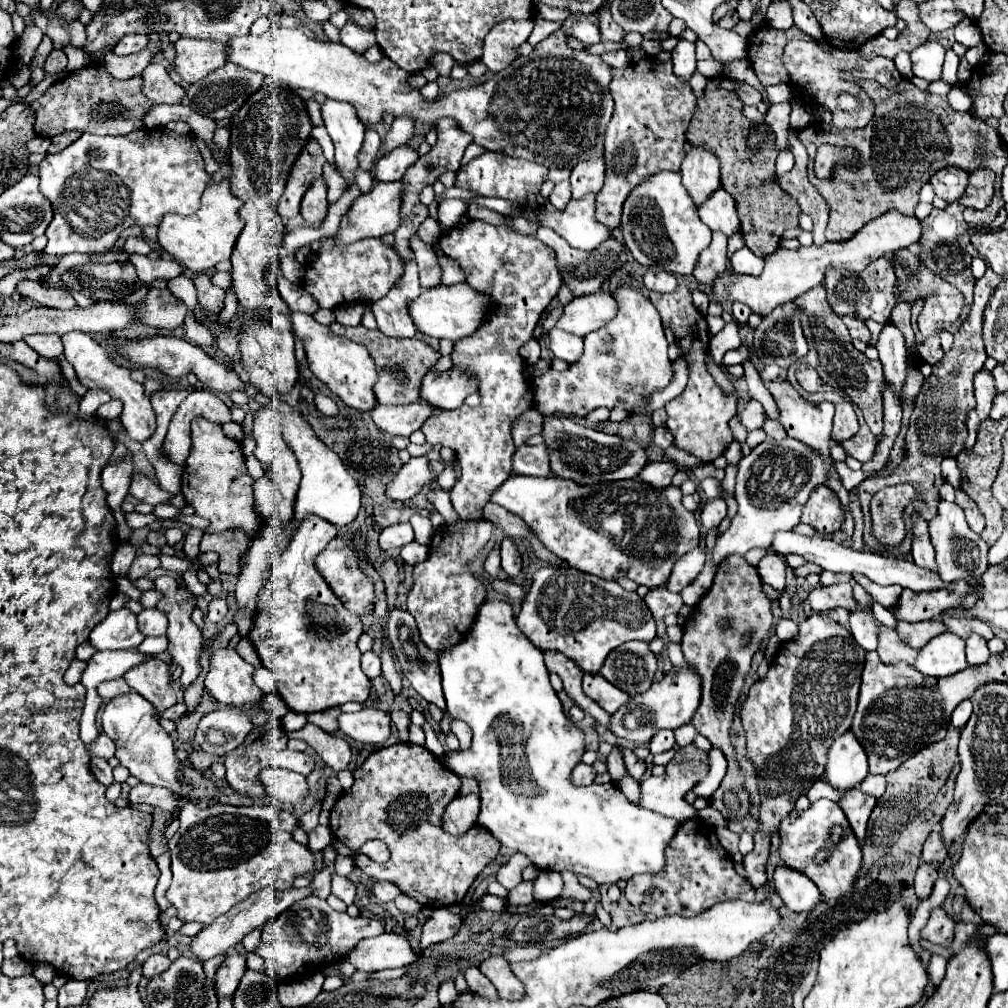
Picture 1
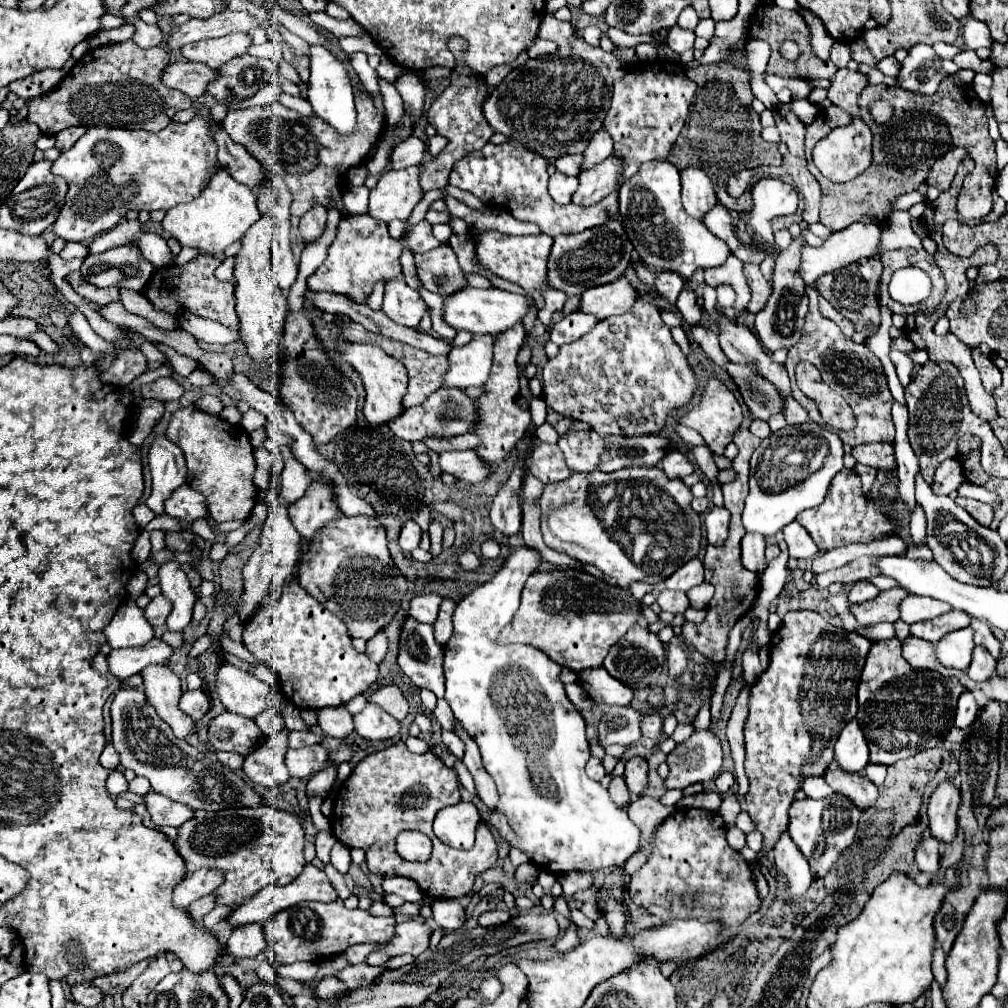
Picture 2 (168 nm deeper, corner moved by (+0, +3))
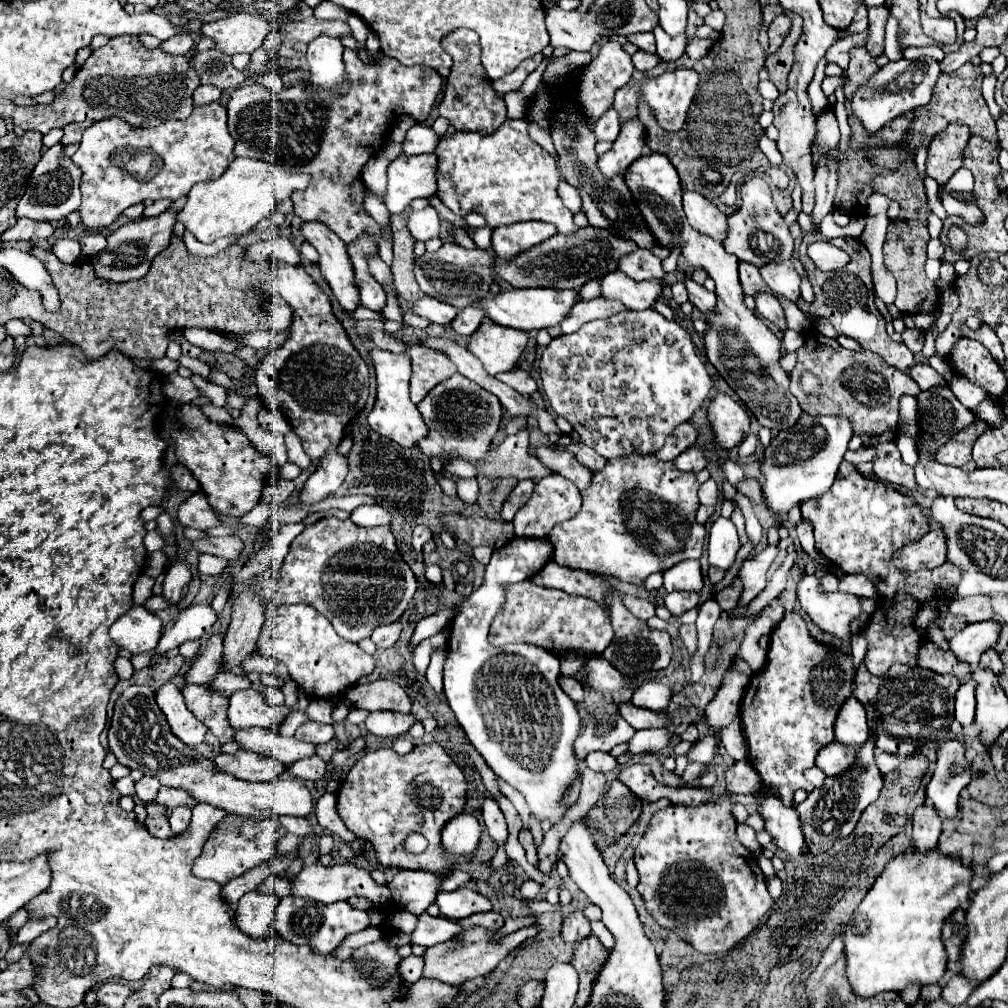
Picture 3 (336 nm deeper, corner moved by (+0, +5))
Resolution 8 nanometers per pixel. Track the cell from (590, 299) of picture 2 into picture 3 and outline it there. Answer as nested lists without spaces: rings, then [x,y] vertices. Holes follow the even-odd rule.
[[[615,270],[601,280],[601,298],[619,300],[627,310],[643,310],[651,308],[651,304],[661,294],[659,280],[635,282],[627,274]]]

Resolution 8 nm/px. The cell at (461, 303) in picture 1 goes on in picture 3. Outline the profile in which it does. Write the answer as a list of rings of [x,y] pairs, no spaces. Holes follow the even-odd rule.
[[[509,288],[509,290],[501,290],[495,296],[479,300],[477,306],[485,312],[485,318],[493,320],[495,324],[531,332],[531,330],[541,330],[541,328],[549,328],[549,326],[559,324],[569,314],[569,310],[573,308],[575,302],[577,302],[577,290]]]

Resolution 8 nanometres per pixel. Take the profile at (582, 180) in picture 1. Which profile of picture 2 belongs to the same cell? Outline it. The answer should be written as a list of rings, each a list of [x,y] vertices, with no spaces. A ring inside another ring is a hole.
[[[605,128],[597,130],[593,134],[593,138],[589,140],[589,146],[585,150],[585,168],[591,168],[593,164],[597,164],[603,158],[611,156],[611,152],[613,152],[613,140],[611,140],[611,136],[607,134]]]

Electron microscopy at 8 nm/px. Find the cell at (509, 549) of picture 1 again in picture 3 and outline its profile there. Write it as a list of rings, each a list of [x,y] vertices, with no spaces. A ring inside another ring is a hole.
[[[521,480],[521,482],[517,482],[517,486],[515,486],[515,488],[511,490],[511,494],[505,498],[499,516],[501,516],[505,522],[511,522],[513,516],[515,516],[515,512],[517,512],[523,504],[527,504],[527,500],[529,500],[533,488],[535,488],[533,480]]]

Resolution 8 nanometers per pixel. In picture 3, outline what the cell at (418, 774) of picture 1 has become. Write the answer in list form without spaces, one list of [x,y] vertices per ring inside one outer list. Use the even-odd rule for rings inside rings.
[[[419,744],[409,754],[397,754],[393,748],[367,752],[349,770],[337,792],[337,812],[345,826],[359,838],[367,840],[381,866],[401,870],[429,870],[439,878],[447,876],[459,856],[443,852],[441,828],[447,820],[465,808],[467,782],[461,768],[439,744]],[[419,832],[429,840],[423,854],[403,850],[407,834]]]

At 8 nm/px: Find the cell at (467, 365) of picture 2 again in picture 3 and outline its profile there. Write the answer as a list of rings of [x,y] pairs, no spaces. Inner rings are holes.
[[[485,318],[479,330],[469,338],[467,350],[481,360],[489,376],[495,376],[515,366],[525,344],[527,332],[505,328]]]

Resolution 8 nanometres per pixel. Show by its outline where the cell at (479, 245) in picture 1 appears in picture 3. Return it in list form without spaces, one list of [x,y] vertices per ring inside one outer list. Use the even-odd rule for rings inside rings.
[[[519,222],[519,224],[495,228],[493,252],[497,258],[511,260],[523,254],[527,248],[533,248],[535,244],[541,244],[541,240],[547,240],[555,234],[557,234],[555,226],[545,222]]]

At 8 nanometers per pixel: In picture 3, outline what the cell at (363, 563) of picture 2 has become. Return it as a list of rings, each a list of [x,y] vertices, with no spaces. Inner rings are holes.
[[[321,518],[315,524],[307,526],[289,548],[285,562],[279,570],[267,572],[263,578],[263,592],[267,596],[267,608],[277,608],[283,604],[309,604],[317,612],[321,612],[333,624],[335,632],[341,634],[349,642],[359,642],[369,638],[377,626],[397,622],[417,592],[417,578],[411,568],[403,562],[397,552],[395,538],[389,526],[361,528],[351,520],[337,518]]]

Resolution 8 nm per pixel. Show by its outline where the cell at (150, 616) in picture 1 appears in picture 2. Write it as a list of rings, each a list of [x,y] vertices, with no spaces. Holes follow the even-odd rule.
[[[161,594],[161,596],[157,596],[157,598],[153,598],[151,602],[149,602],[149,606],[145,608],[145,616],[147,616],[147,620],[151,622],[151,626],[165,626],[165,620],[167,620],[167,616],[171,614],[171,602],[169,602],[169,598],[165,596],[165,594]]]

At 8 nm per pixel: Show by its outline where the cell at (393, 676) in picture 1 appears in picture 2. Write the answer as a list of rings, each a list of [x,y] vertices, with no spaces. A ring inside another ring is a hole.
[[[395,684],[381,686],[367,700],[373,702],[373,704],[377,704],[377,706],[381,706],[385,712],[389,712],[397,720],[403,720],[407,716],[407,712],[409,712],[409,702],[405,700],[403,692]]]

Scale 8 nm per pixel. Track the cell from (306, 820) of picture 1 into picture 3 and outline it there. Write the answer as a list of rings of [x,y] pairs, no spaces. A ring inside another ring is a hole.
[[[333,738],[331,741],[317,746],[319,748],[319,756],[325,760],[325,762],[331,762],[331,759],[335,752],[338,750],[337,738]]]

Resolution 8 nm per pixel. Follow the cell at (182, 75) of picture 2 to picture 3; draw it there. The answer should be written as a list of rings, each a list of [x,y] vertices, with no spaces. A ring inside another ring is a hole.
[[[207,50],[207,52],[197,52],[191,60],[195,72],[199,74],[201,84],[211,84],[221,90],[227,88],[237,88],[243,84],[245,74],[233,68],[231,56],[219,52],[219,50]]]

